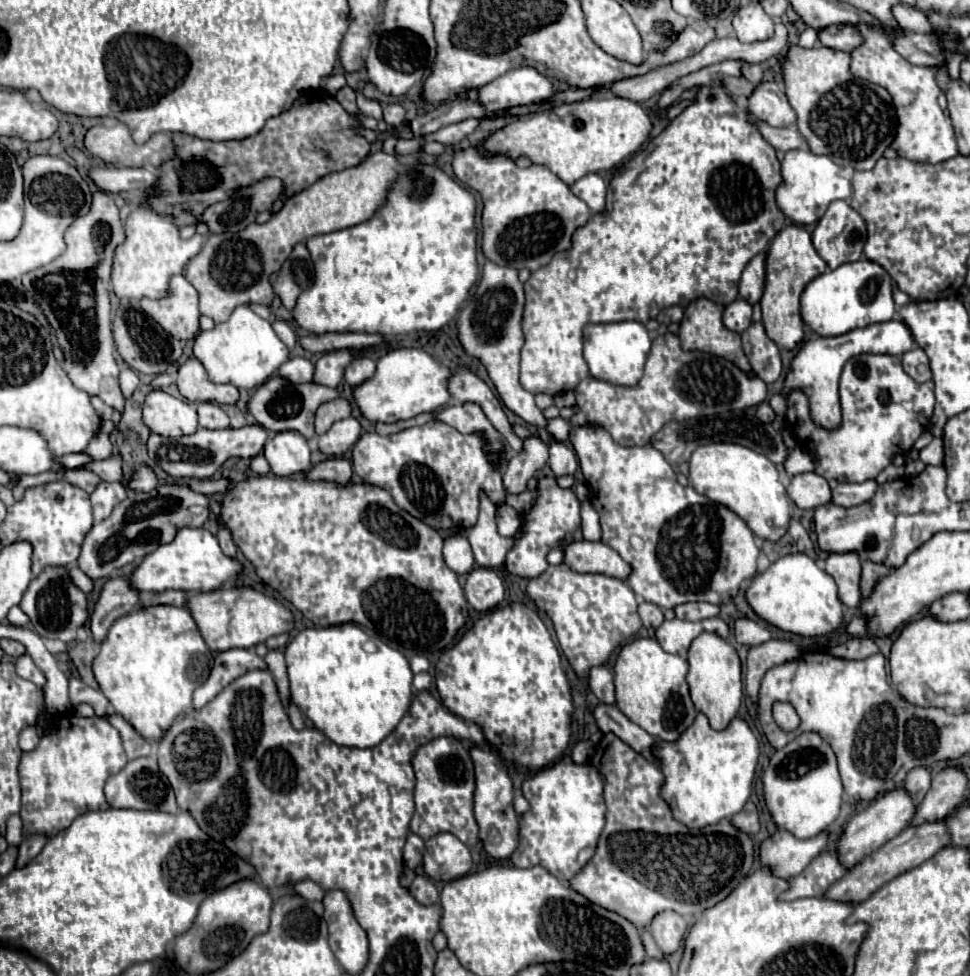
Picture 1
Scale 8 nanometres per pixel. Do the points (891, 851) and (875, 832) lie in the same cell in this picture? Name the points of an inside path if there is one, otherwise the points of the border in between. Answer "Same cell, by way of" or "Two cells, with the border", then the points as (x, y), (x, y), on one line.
Two cells, with the border (847, 870), (851, 870), (855, 865), (861, 863), (866, 856), (877, 851), (879, 847), (883, 847), (887, 841), (894, 839), (908, 826)

